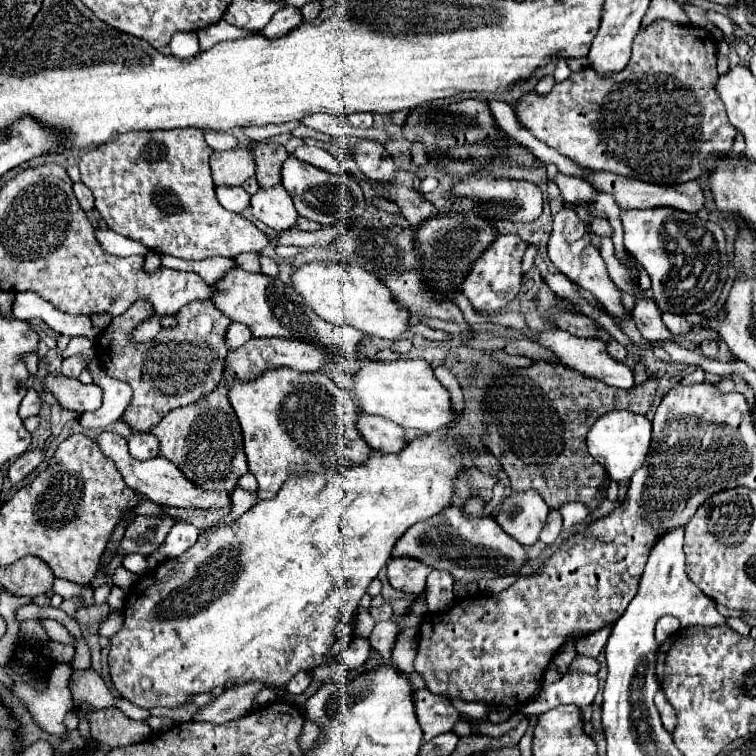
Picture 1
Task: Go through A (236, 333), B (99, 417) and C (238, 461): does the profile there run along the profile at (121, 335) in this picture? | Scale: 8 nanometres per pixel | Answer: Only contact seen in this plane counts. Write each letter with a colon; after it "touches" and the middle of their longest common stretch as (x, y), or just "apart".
A: touches (225, 336)
B: touches (117, 379)
C: touches (186, 405)

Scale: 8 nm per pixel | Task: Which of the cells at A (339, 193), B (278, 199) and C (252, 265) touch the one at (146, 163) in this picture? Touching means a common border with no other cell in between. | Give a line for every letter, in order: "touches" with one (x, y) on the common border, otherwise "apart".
A: touches (333, 224)
B: touches (286, 229)
C: touches (246, 252)

